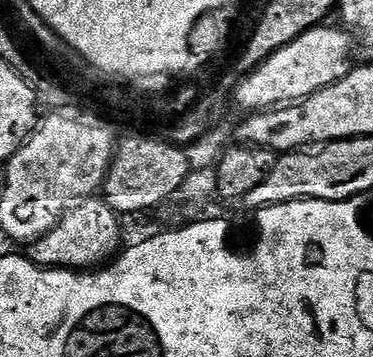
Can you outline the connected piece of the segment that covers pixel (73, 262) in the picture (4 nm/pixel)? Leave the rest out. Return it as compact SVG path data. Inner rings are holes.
M86 198L62 214L60 222L47 235L30 244L29 258L42 268L63 268L74 271L96 268L112 260L120 250L119 221L118 214L102 198Z

